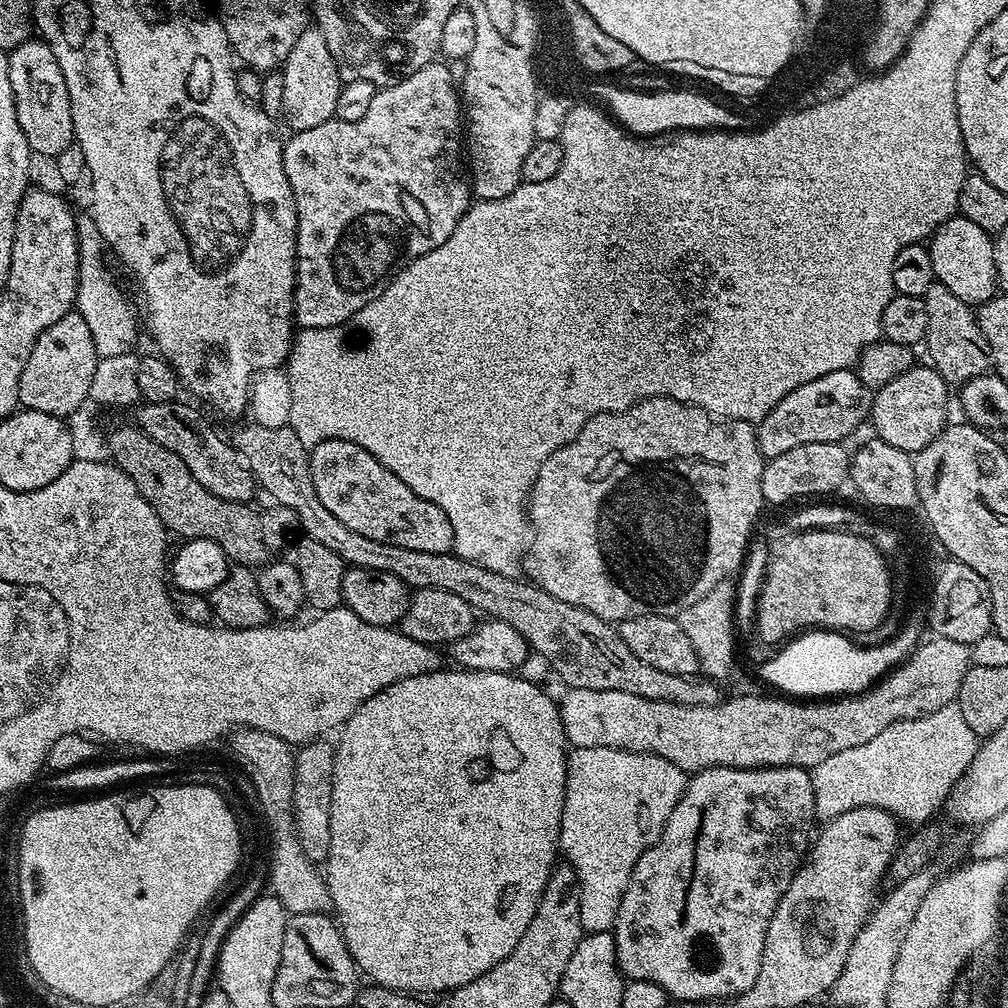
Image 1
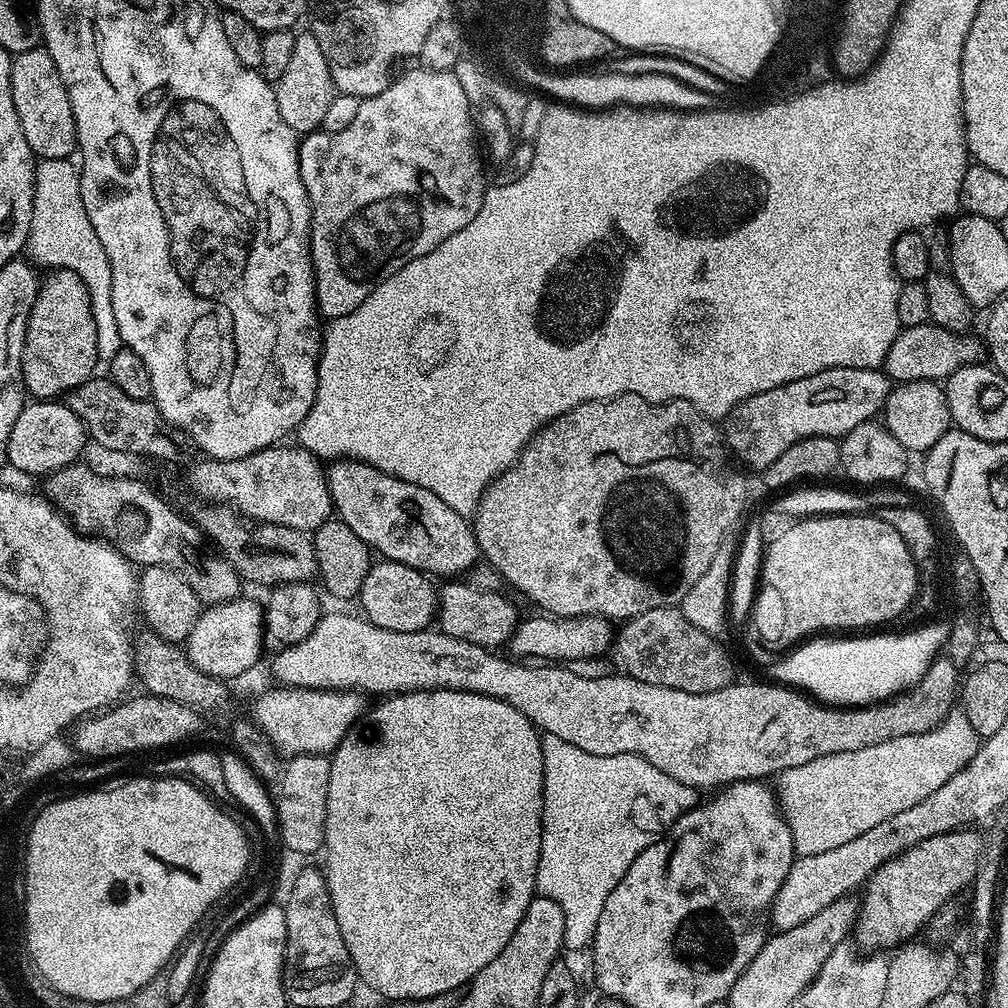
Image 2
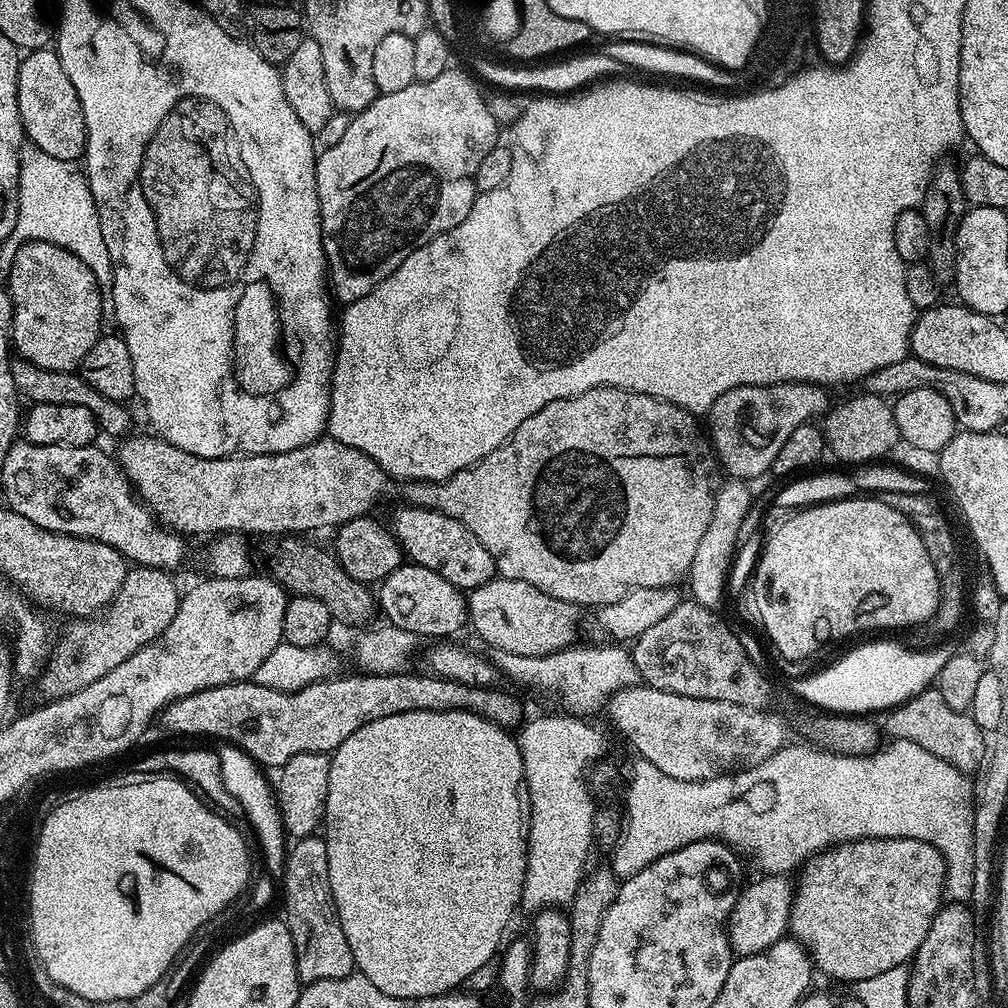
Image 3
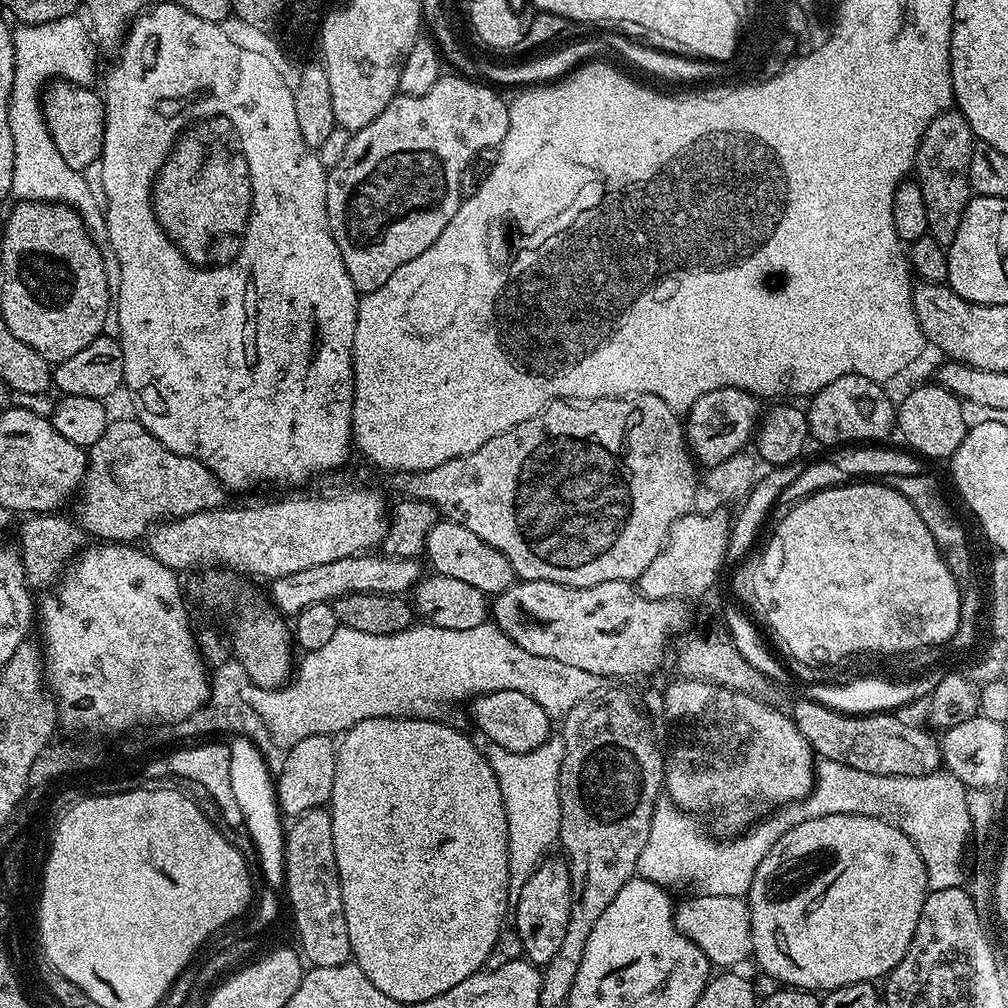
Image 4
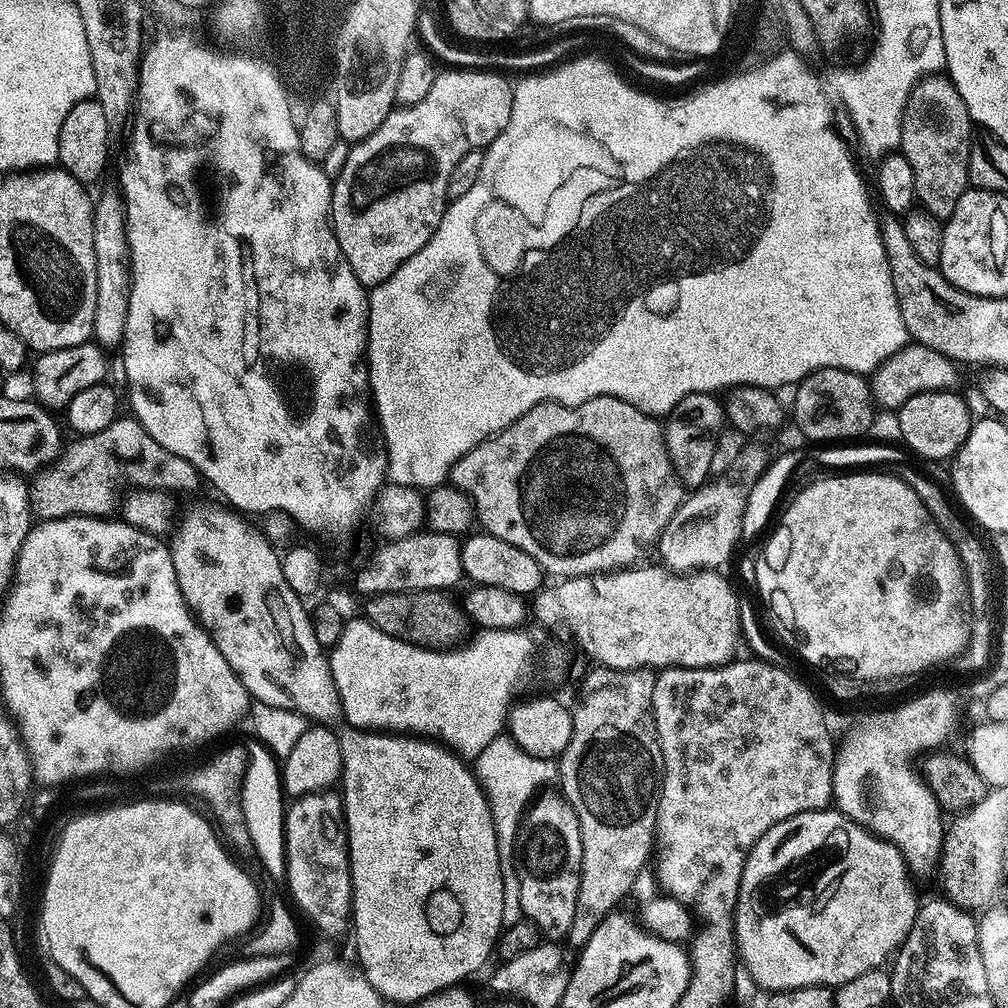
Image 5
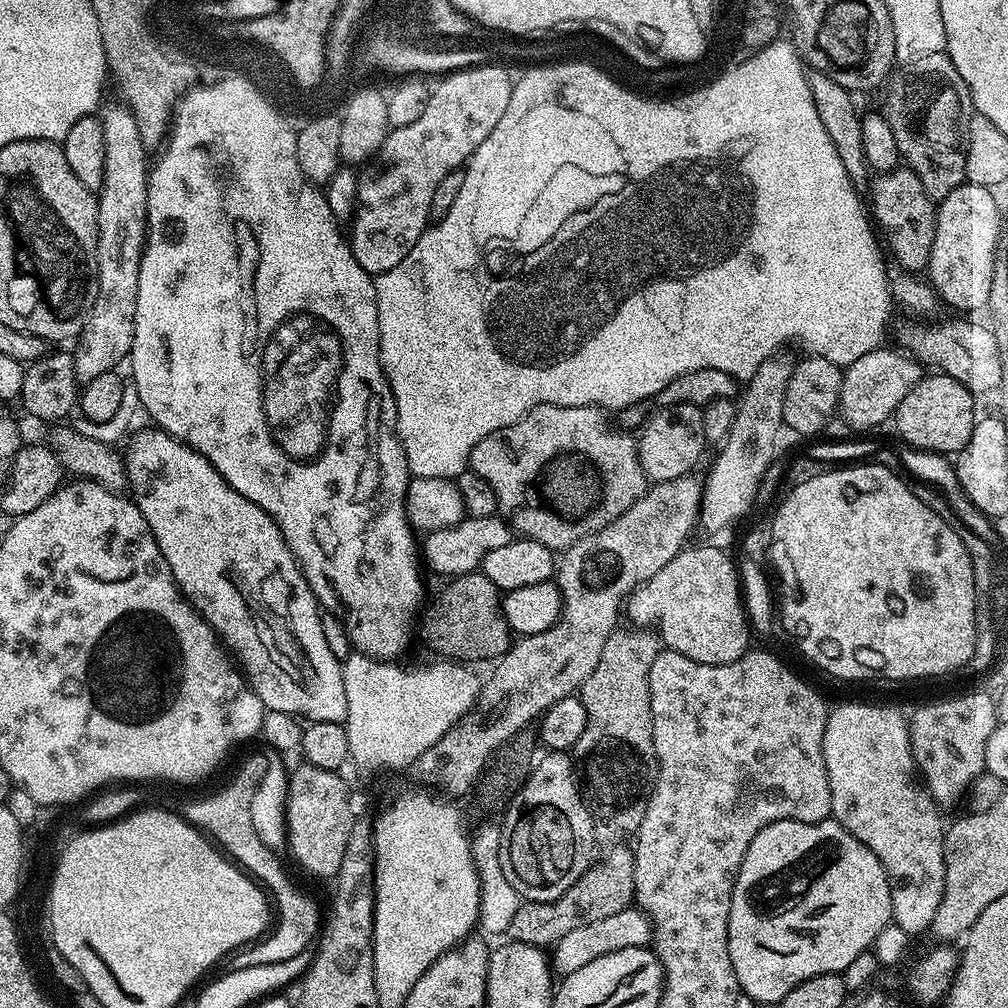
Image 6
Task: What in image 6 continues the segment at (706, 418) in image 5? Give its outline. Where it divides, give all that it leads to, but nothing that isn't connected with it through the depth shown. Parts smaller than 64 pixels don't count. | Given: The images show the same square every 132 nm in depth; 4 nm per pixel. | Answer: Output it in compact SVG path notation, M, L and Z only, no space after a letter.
M672 404L669 408L660 408L657 413L643 425L638 436L640 465L645 476L649 481L659 482L689 475L695 469L692 467L703 458L708 444L703 411L695 404Z

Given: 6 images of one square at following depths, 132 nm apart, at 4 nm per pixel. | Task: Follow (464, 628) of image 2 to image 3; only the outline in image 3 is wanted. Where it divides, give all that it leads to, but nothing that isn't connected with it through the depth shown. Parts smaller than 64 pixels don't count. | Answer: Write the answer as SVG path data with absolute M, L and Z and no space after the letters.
M493 578L467 593L468 624L497 653L545 656L569 647L576 632L577 605L567 604L526 582Z

